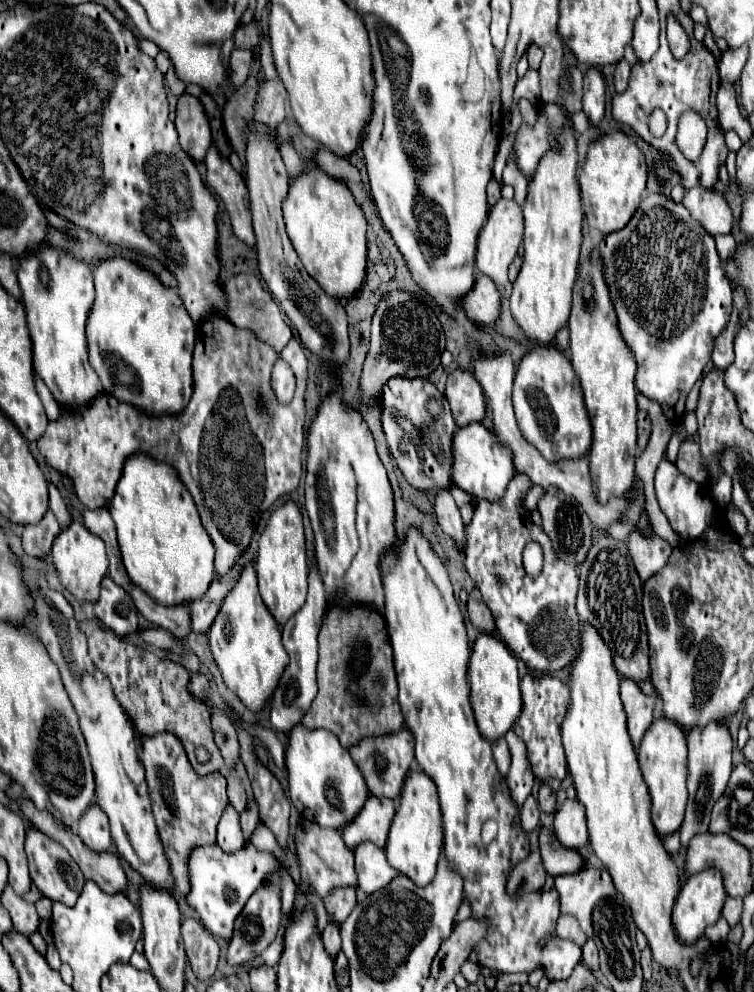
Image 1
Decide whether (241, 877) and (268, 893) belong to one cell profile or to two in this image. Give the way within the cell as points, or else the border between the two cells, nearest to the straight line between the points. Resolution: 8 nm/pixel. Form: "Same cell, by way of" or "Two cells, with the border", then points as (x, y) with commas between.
Two cells, with the border (229, 941), (233, 934), (236, 918), (244, 909), (250, 896), (278, 872)

